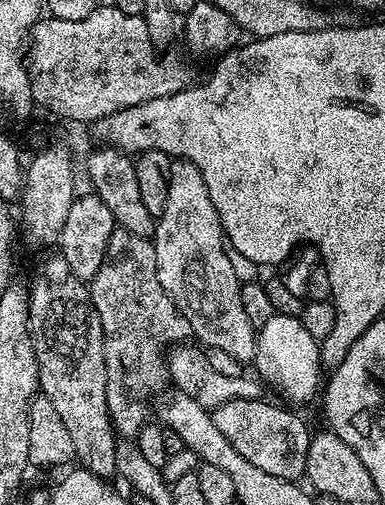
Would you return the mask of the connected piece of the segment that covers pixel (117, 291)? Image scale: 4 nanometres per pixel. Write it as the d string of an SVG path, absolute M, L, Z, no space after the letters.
M110 231L105 241L105 253L93 280L88 281L89 293L93 299L95 310L99 314L99 322L105 331L105 369L107 370L107 406L109 417L113 420L114 431L118 437L136 437L137 432L147 423L145 404L141 400L133 400L136 396L149 396L167 384L166 357L170 346L180 345L193 336L187 318L175 306L175 302L159 286L159 274L155 262L153 241L122 232Z

